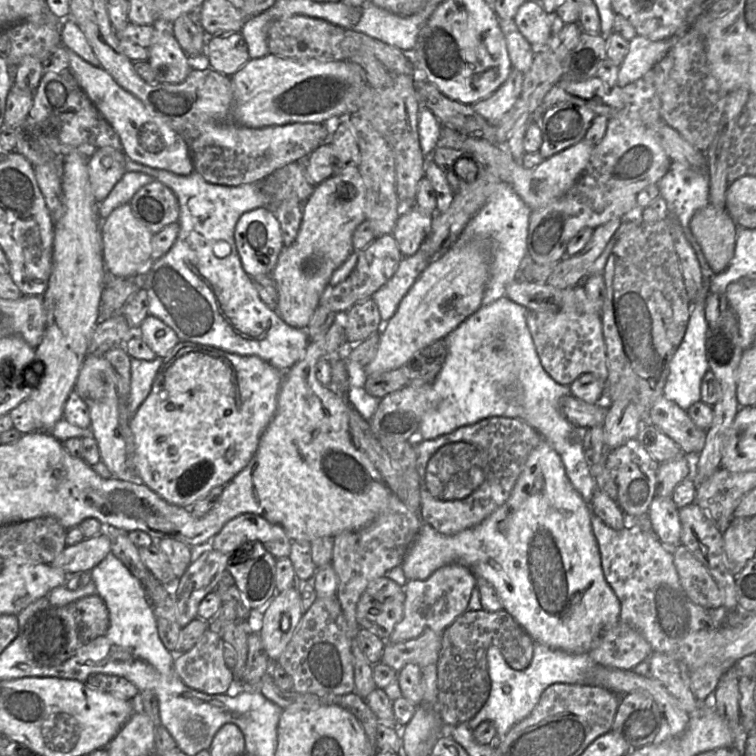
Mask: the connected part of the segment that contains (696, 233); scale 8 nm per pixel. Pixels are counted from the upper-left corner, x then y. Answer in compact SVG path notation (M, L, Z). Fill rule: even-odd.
M709 203L698 210L690 221L690 229L713 274L726 270L735 251L738 225L726 209Z

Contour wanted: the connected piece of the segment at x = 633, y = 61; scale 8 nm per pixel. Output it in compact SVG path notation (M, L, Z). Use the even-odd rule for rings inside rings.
M636 35L629 41L629 51L619 66L617 86L625 87L644 76L669 53L674 41L675 39L651 41Z

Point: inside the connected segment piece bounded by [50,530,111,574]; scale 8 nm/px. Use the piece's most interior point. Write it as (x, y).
(82, 557)

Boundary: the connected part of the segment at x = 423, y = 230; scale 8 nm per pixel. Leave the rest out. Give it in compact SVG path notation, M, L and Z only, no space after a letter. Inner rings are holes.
M415 206L402 209L392 235L403 257L412 256L418 251L430 234L433 216L421 212Z

